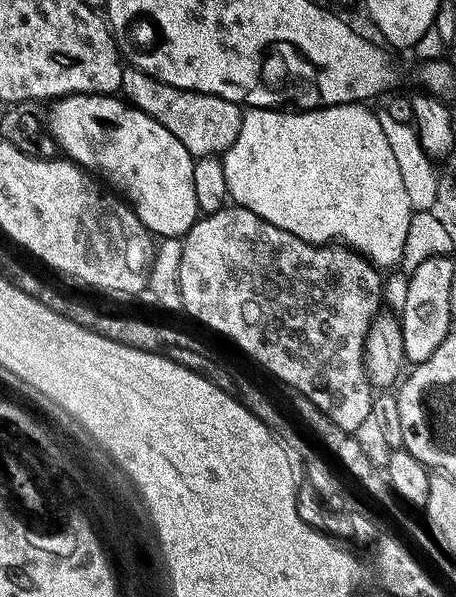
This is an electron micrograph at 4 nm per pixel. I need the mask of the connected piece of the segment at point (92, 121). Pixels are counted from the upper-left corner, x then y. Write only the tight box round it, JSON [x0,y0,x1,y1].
[48,94,200,239]

